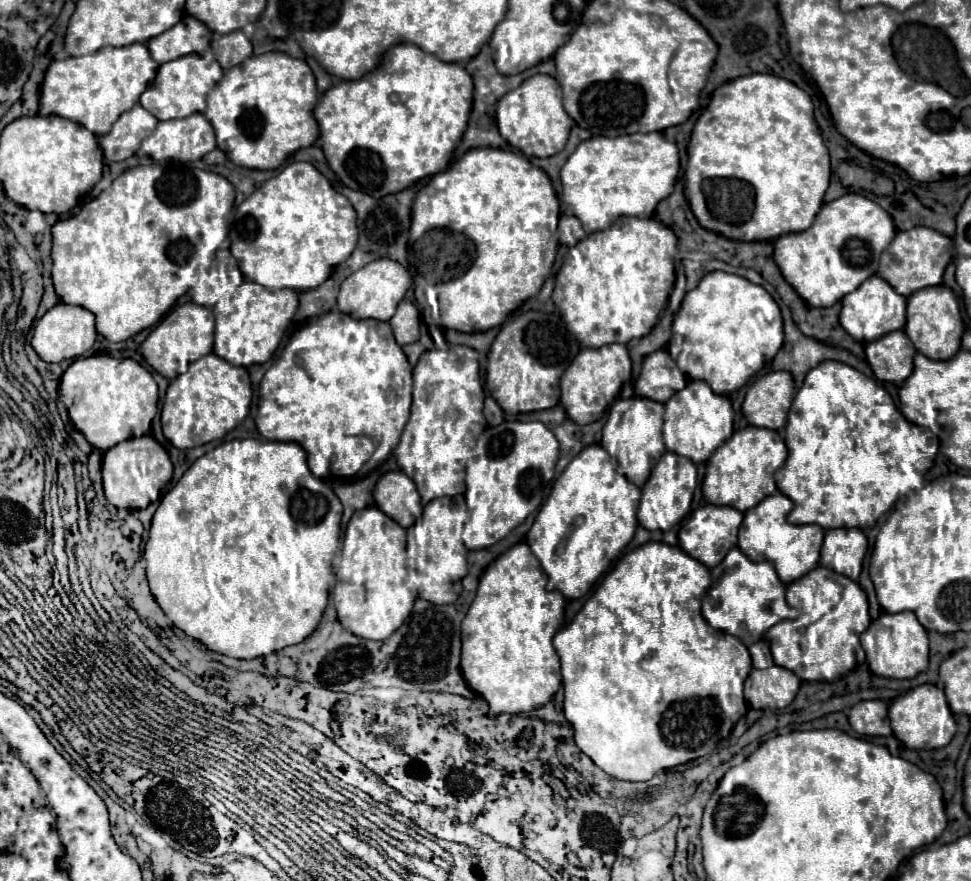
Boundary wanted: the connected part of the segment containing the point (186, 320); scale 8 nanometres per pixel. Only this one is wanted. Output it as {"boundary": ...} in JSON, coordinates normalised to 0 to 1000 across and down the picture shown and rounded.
{"boundary":[[[193,343],[186,347],[180,347],[162,370],[160,375],[149,384],[145,390],[145,402],[149,411],[162,420],[166,427],[172,431],[182,429],[184,425],[193,422],[195,413],[205,409],[207,404],[215,402],[219,397],[219,372],[221,372],[221,361],[219,352]]]}

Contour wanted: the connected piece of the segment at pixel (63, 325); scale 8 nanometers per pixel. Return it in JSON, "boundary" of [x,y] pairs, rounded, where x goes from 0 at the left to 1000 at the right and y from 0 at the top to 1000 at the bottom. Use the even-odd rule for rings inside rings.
{"boundary":[[[61,343],[50,354],[46,354],[46,359],[34,372],[32,393],[42,404],[42,409],[63,411],[63,409],[71,409],[71,406],[79,406],[88,402],[96,393],[98,384],[100,384],[98,359],[83,347],[71,347],[71,345]]]}

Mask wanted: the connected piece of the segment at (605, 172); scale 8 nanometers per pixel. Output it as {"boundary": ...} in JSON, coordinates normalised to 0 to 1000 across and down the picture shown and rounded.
{"boundary":[[[681,150],[637,157],[613,154],[598,161],[578,191],[580,229],[609,266],[627,259],[637,245],[670,247],[675,234],[693,218],[697,198],[697,166],[685,159]]]}

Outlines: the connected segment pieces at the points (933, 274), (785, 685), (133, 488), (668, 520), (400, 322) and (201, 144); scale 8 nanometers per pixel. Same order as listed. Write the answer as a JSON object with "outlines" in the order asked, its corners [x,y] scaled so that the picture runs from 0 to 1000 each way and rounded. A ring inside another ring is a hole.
{"outlines":[[[[944,257],[936,263],[924,263],[920,277],[916,277],[911,291],[907,291],[907,300],[905,300],[903,311],[909,318],[913,318],[924,334],[938,336],[940,331],[944,331],[949,327],[969,322],[971,309],[973,309],[973,304],[975,304],[975,300],[979,297],[979,291],[981,291],[979,284],[981,284],[979,270],[967,266],[959,259]]],[[[794,756],[788,760],[773,760],[767,772],[767,792],[773,804],[808,804],[817,797],[825,772],[821,765],[804,756]]],[[[145,495],[145,497],[129,499],[116,506],[112,513],[108,513],[104,536],[106,536],[106,554],[112,572],[116,572],[118,577],[145,579],[165,566],[168,554],[178,540],[178,527],[172,513],[168,511],[168,506],[160,497]]],[[[685,513],[670,536],[668,545],[662,552],[660,572],[656,581],[656,590],[666,602],[689,602],[695,597],[710,579],[714,568],[714,556],[718,549],[718,531],[710,520],[697,518],[693,513]]],[[[415,341],[409,347],[409,354],[401,363],[401,368],[405,372],[405,379],[409,384],[409,390],[417,393],[417,390],[423,390],[423,388],[429,388],[432,386],[434,361],[432,361],[432,352],[421,341]]],[[[197,129],[193,134],[180,134],[180,136],[164,138],[160,143],[160,148],[145,161],[145,173],[156,177],[162,184],[164,182],[201,184],[201,182],[207,182],[217,170],[221,170],[221,150],[209,129]]]]}

